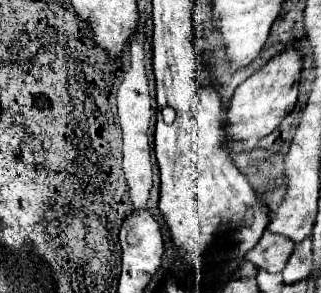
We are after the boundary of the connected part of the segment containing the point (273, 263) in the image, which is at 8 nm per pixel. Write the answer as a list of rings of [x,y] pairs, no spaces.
[[[265,230],[261,240],[257,242],[257,246],[251,248],[245,254],[245,258],[249,262],[257,264],[257,268],[263,268],[263,270],[267,270],[271,274],[279,274],[285,268],[293,248],[295,248],[295,244],[289,238],[277,236],[273,232]]]

